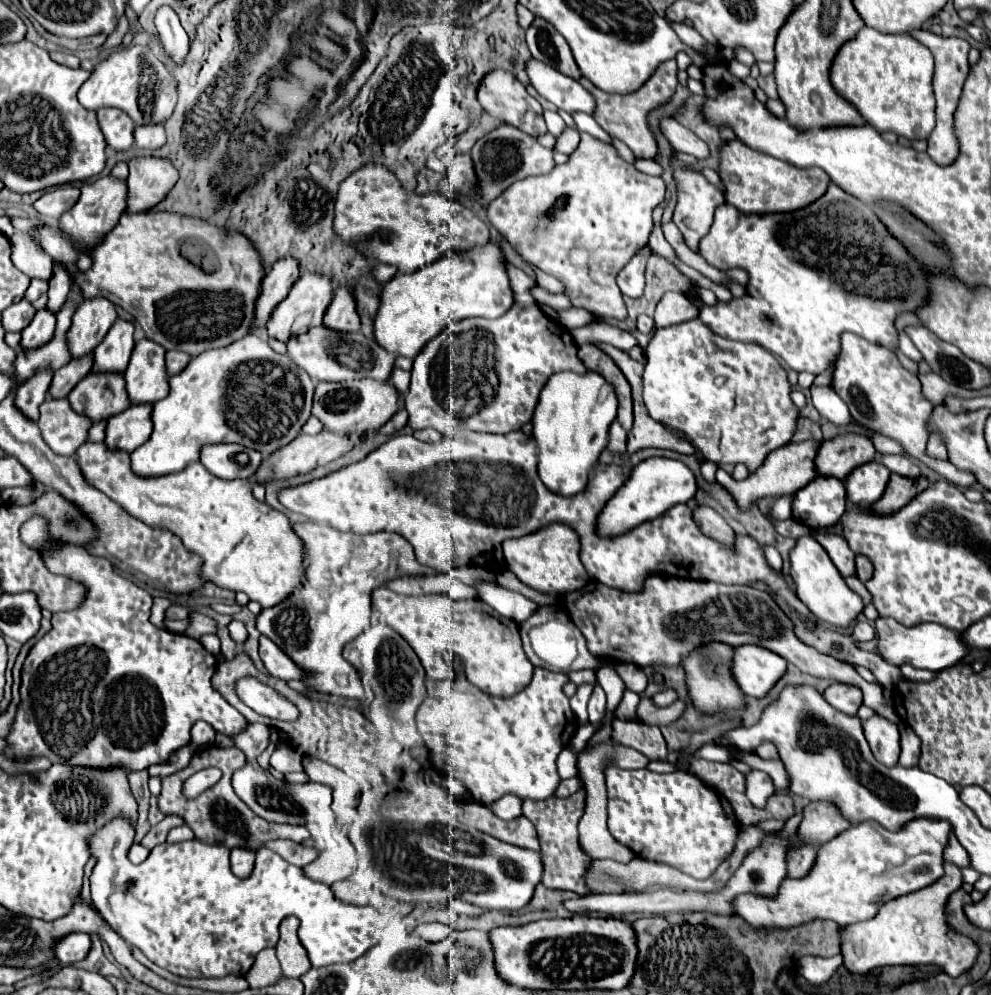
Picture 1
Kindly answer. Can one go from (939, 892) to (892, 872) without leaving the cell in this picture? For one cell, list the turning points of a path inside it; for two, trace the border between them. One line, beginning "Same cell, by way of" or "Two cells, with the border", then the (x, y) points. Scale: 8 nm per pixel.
Two cells, with the border (867, 921), (879, 913), (881, 902), (909, 895), (911, 892), (917, 892), (917, 890), (932, 886), (937, 880), (940, 880), (944, 876), (944, 861)

